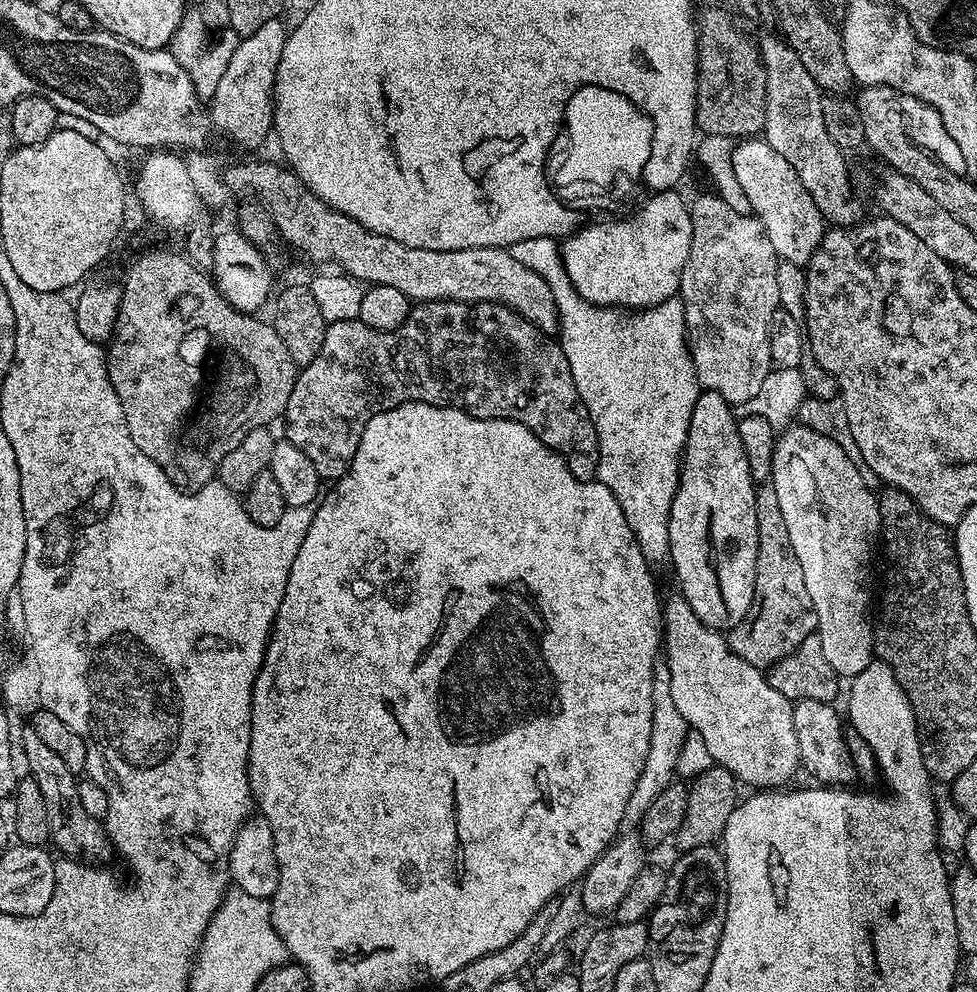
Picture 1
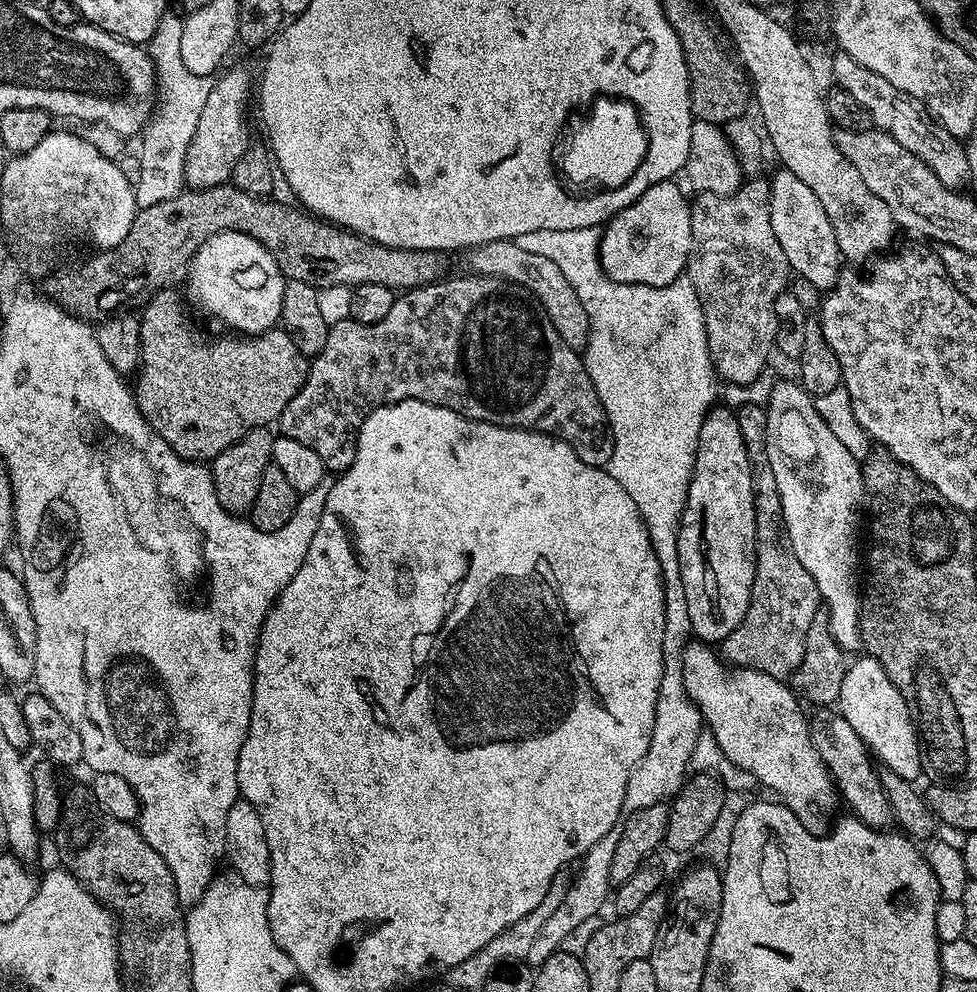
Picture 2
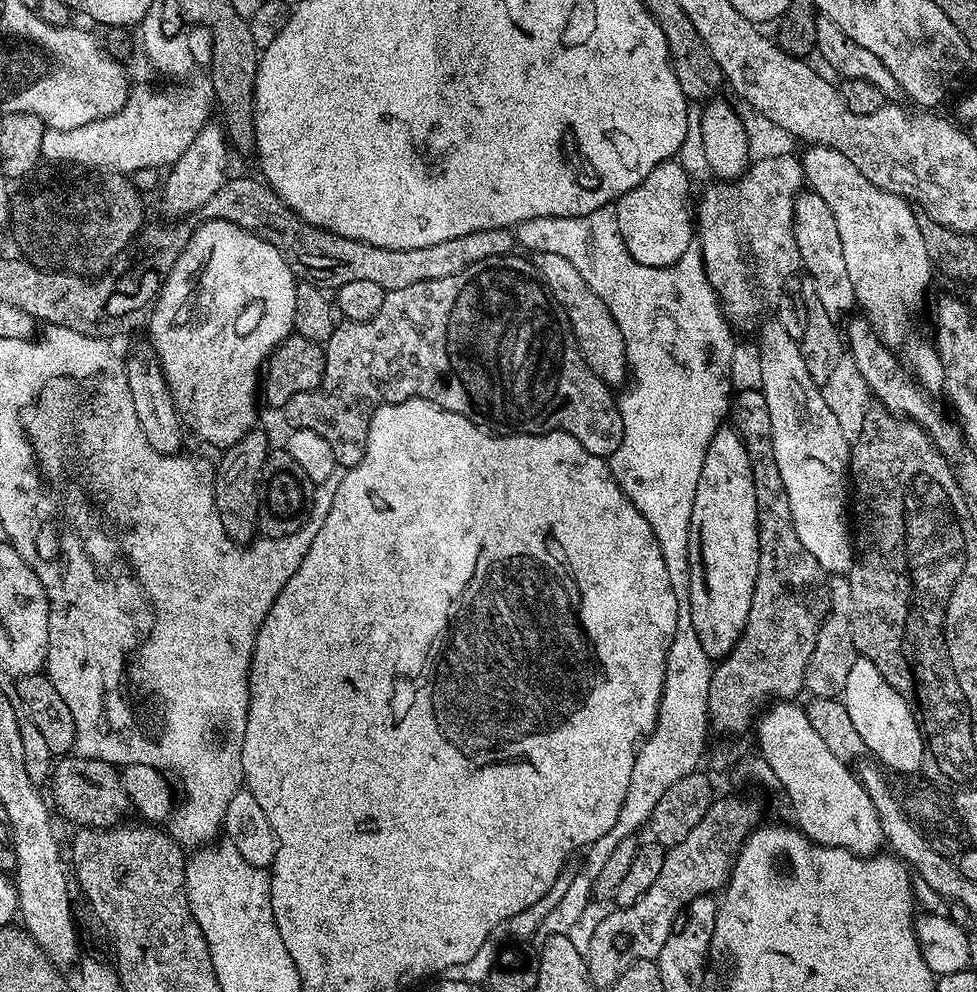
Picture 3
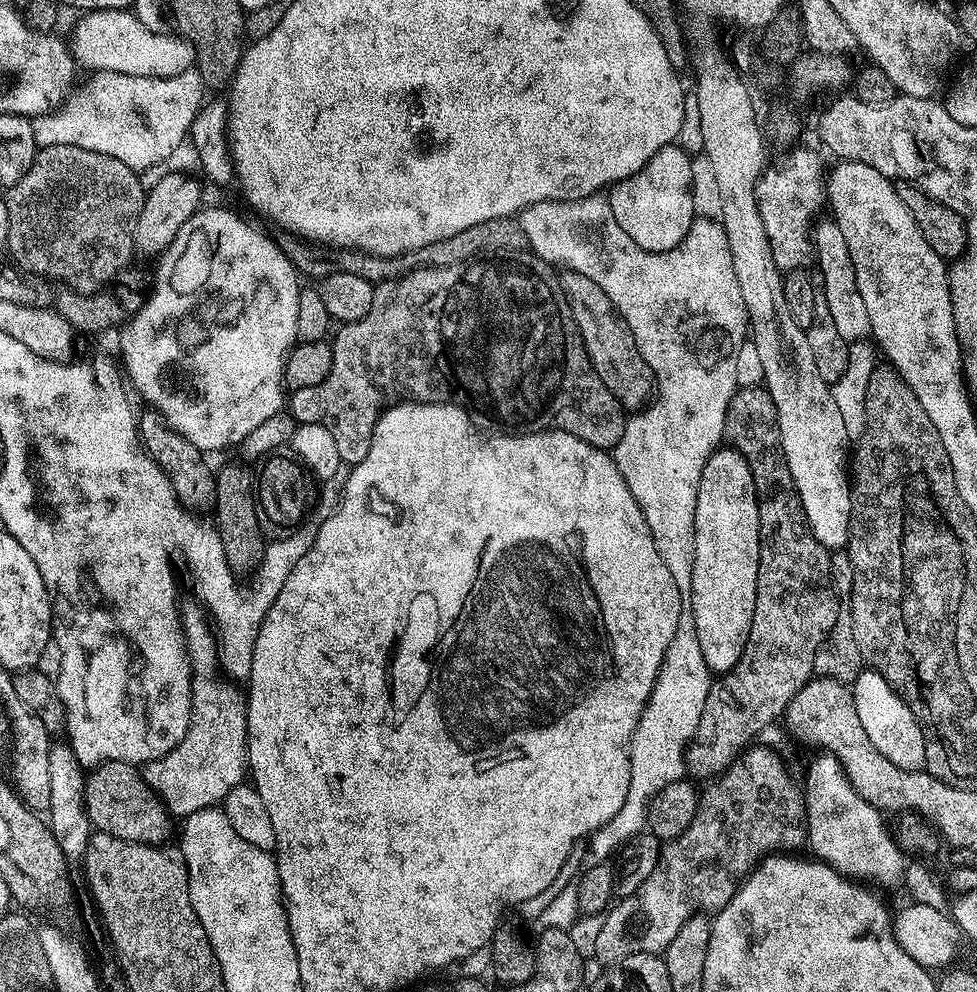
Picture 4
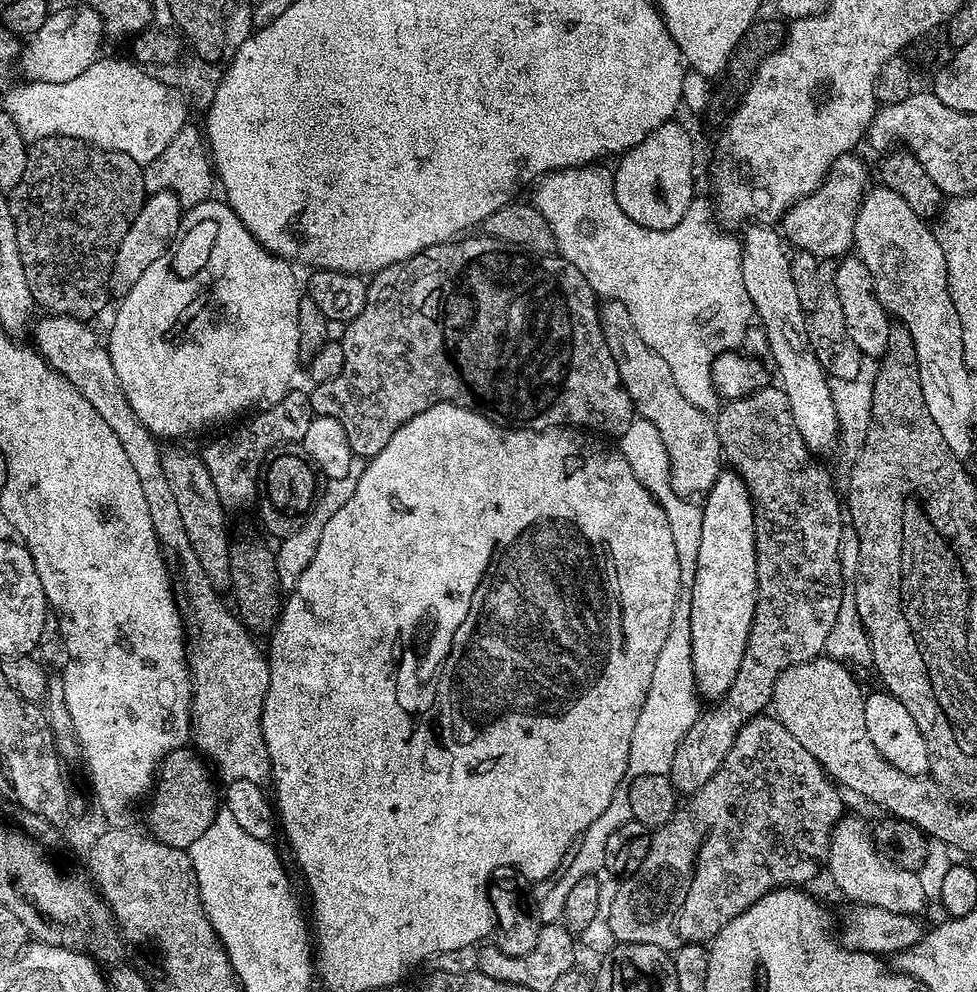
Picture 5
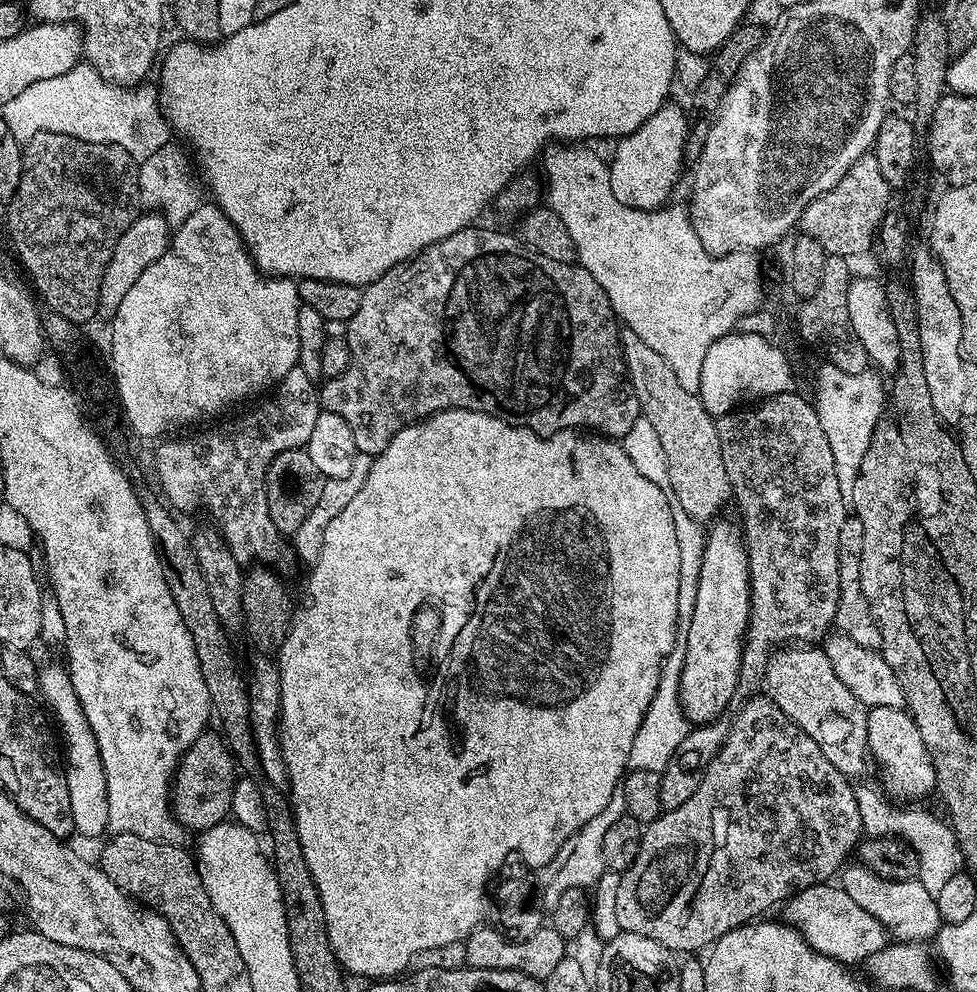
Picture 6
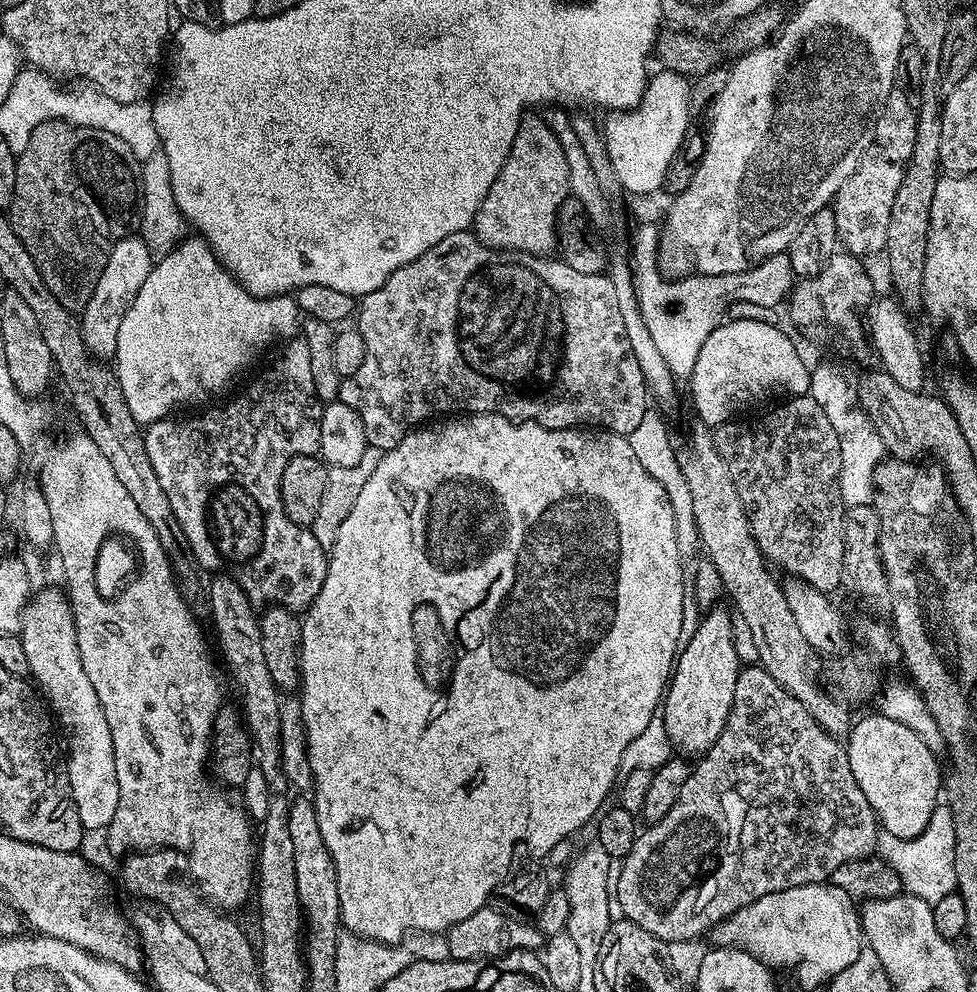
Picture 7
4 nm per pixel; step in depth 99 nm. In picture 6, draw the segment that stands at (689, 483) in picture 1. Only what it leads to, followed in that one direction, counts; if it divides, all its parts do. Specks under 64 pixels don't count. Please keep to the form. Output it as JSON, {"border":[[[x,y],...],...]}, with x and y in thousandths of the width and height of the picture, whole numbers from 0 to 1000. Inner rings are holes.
{"border":[[[734,523],[723,536],[719,579],[714,579],[714,603],[710,606],[710,623],[706,623],[706,635],[702,638],[704,646],[700,649],[700,670],[694,686],[700,722],[712,732],[738,725],[745,709],[753,702],[762,638],[766,636],[766,618],[770,615],[762,538],[752,523],[741,523]]]}

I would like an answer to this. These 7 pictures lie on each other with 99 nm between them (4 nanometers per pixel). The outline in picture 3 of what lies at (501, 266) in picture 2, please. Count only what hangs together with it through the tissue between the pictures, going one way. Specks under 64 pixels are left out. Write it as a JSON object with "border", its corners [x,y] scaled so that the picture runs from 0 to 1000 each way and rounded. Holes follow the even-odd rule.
{"border":[[[550,254],[547,265],[561,294],[577,311],[581,327],[585,331],[585,340],[590,342],[590,348],[596,361],[602,366],[602,372],[623,389],[632,389],[631,387],[635,386],[638,388],[645,379],[639,342],[620,304],[616,304],[616,300],[612,300],[612,296],[608,296],[604,288],[600,288],[600,280],[596,280],[596,276],[592,276],[592,271],[584,264],[579,264],[579,260],[562,254]]]}

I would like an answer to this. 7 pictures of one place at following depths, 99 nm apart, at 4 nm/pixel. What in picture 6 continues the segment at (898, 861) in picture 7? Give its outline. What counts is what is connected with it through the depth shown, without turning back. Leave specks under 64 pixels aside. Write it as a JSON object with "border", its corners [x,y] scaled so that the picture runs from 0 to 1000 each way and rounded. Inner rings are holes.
{"border":[[[879,790],[873,793],[872,799],[882,821],[884,839],[888,843],[916,843],[927,849],[939,861],[940,885],[952,902],[958,904],[981,877],[979,843],[974,839],[973,832],[946,817],[921,817],[919,815],[921,813],[914,809],[900,793],[887,794],[886,791]]]}

